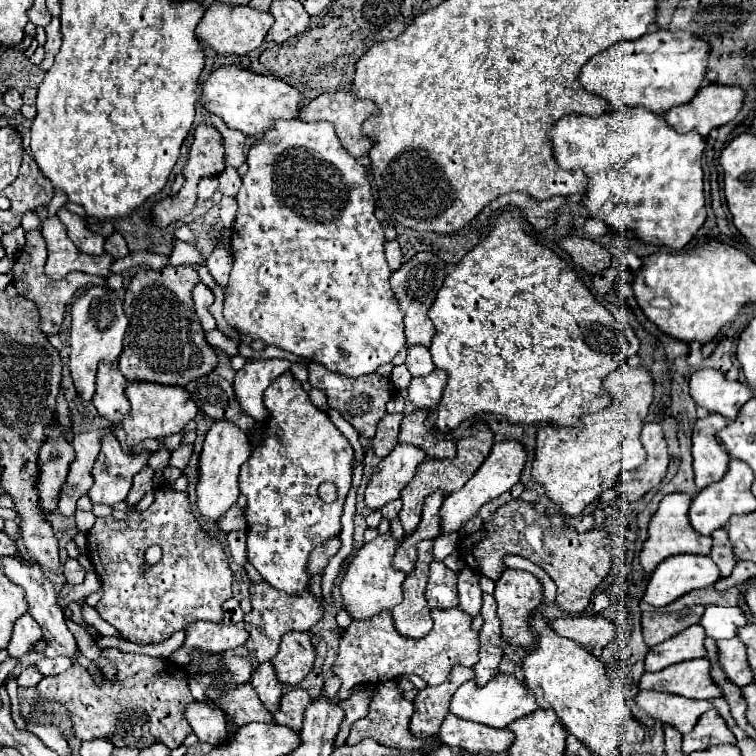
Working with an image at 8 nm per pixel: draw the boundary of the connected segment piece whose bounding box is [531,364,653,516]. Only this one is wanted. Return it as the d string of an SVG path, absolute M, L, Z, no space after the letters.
M621 364L603 380L603 396L611 398L607 408L583 416L579 428L545 426L537 432L531 476L565 516L581 514L583 508L595 502L603 490L615 484L621 470L631 470L645 462L639 432L653 400L653 380L649 372L645 368L633 370L627 364Z

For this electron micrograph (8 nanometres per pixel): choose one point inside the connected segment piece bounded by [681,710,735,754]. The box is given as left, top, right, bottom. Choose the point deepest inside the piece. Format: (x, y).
(711, 729)

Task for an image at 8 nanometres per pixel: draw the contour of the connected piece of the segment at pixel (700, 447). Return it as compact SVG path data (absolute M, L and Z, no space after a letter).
M709 414L707 418L695 422L691 436L693 440L691 454L693 454L693 472L697 490L703 490L705 486L721 480L727 470L729 456L715 440L715 432L719 432L719 428L723 426L727 426L727 420L719 414Z

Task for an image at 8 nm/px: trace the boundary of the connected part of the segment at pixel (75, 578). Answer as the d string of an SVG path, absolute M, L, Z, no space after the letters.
M67 558L63 564L63 574L67 584L81 584L85 578L85 568L75 558Z

